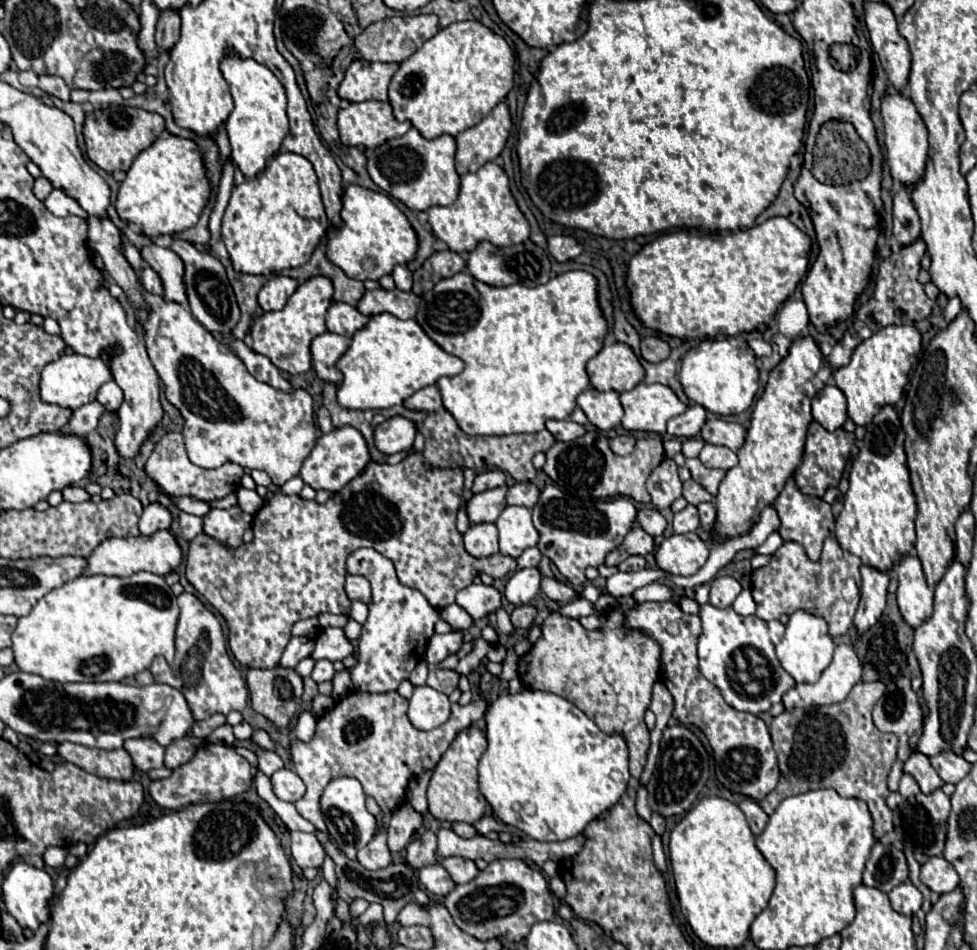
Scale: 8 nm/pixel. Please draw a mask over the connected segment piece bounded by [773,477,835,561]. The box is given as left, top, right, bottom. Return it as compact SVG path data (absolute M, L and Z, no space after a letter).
M789 477L787 483L785 483L785 487L783 487L783 491L775 499L773 509L777 511L779 521L781 521L781 527L777 529L779 535L783 539L801 543L805 547L807 557L811 561L819 561L821 559L821 551L823 551L823 541L829 535L833 535L833 531L835 531L835 517L831 513L831 505L825 503L823 499L819 499L819 497L811 497L811 495L801 493L799 487L797 487L797 483L795 483L795 479Z

